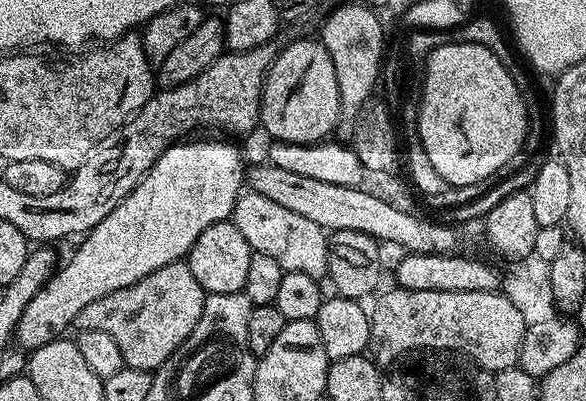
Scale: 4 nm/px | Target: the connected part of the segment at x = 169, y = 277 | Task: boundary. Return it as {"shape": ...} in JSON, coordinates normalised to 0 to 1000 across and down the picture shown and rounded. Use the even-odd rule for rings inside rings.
{"shape":[[[323,656],[288,658],[212,723],[157,753],[157,763],[143,763],[130,808],[142,828],[177,823],[186,833],[205,863],[213,915],[261,930],[334,823],[353,736],[329,691]]]}

